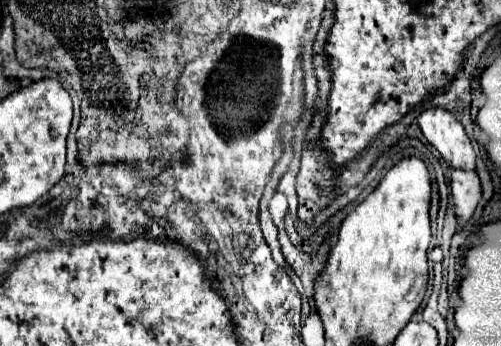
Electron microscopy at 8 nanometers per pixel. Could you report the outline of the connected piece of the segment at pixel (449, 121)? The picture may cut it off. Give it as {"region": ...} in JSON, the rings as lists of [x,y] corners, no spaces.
{"region":[[[444,107],[424,109],[418,117],[418,125],[428,143],[432,143],[452,167],[476,169],[476,153],[472,143],[464,131],[464,125],[452,111]]]}

